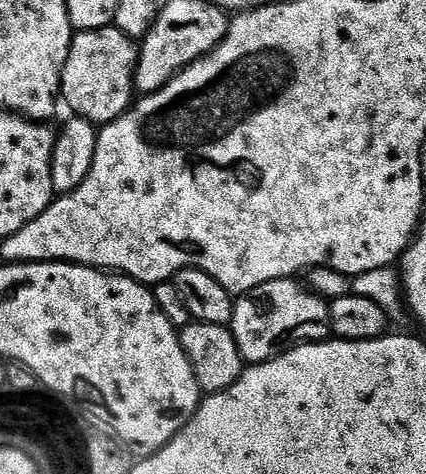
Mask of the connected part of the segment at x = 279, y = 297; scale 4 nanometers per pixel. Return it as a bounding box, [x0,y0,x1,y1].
[229,279,332,362]

